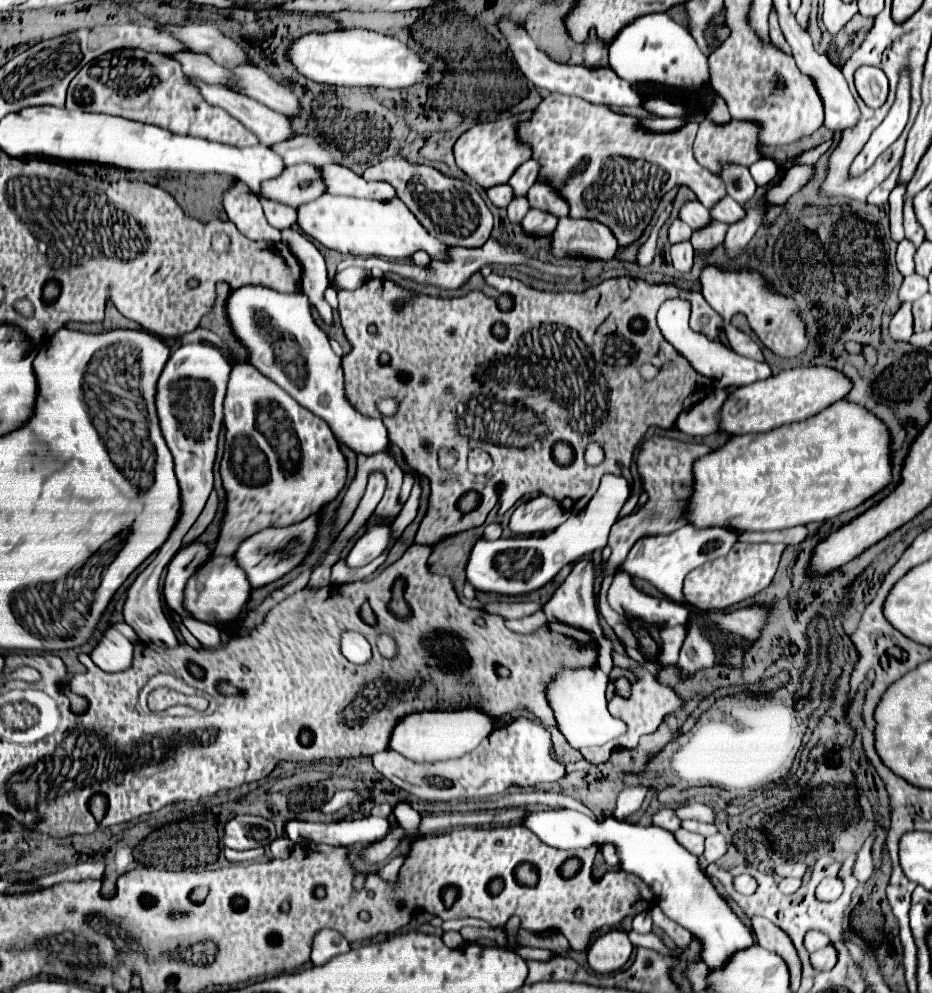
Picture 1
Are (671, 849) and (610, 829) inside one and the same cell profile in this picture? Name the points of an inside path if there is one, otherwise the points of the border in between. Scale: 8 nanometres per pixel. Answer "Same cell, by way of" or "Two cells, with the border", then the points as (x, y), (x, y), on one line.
Same cell, by way of (641, 847)

